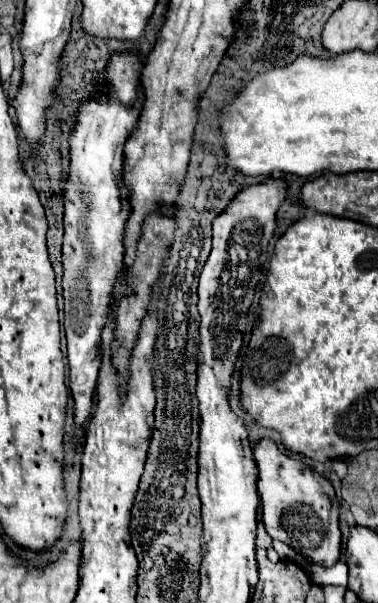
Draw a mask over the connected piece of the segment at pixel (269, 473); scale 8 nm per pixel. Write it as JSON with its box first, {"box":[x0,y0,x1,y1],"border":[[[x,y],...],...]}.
{"box":[255,440,341,568],"border":[[[261,440],[255,446],[255,462],[259,470],[257,490],[263,500],[265,530],[273,540],[293,546],[295,552],[325,568],[333,566],[341,556],[339,502],[329,480],[313,472],[299,460],[283,454],[275,442]]]}

